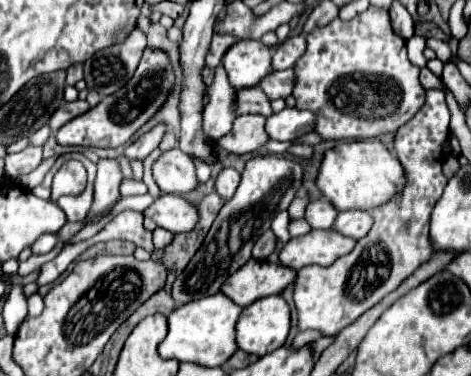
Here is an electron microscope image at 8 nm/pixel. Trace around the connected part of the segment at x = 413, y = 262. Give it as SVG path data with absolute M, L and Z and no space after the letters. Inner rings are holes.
M427 91L425 105L397 131L395 155L407 171L407 185L401 195L393 197L385 205L375 207L373 229L367 237L357 241L353 253L339 257L329 267L307 265L297 271L293 281L293 301L297 307L297 329L315 329L323 337L333 337L367 309L379 303L387 293L397 289L397 285L409 277L421 263L429 261L433 255L433 245L429 241L429 217L441 197L447 179L441 171L443 145L449 133L449 107L445 103L443 91Z

